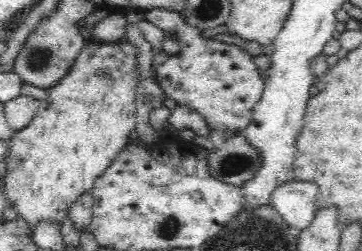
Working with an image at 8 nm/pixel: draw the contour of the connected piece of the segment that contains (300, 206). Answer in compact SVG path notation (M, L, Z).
M289 179L271 191L270 204L297 232L311 224L317 210L319 184Z

